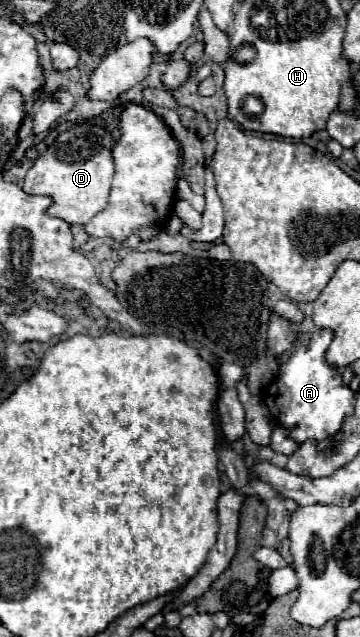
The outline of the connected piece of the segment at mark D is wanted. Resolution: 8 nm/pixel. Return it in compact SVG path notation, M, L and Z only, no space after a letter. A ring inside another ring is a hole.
M78 124L62 132L54 148L38 156L28 170L22 190L26 194L46 194L52 198L52 206L46 210L50 216L68 224L86 224L98 212L108 206L110 182L114 176L112 164L112 136L96 124Z

